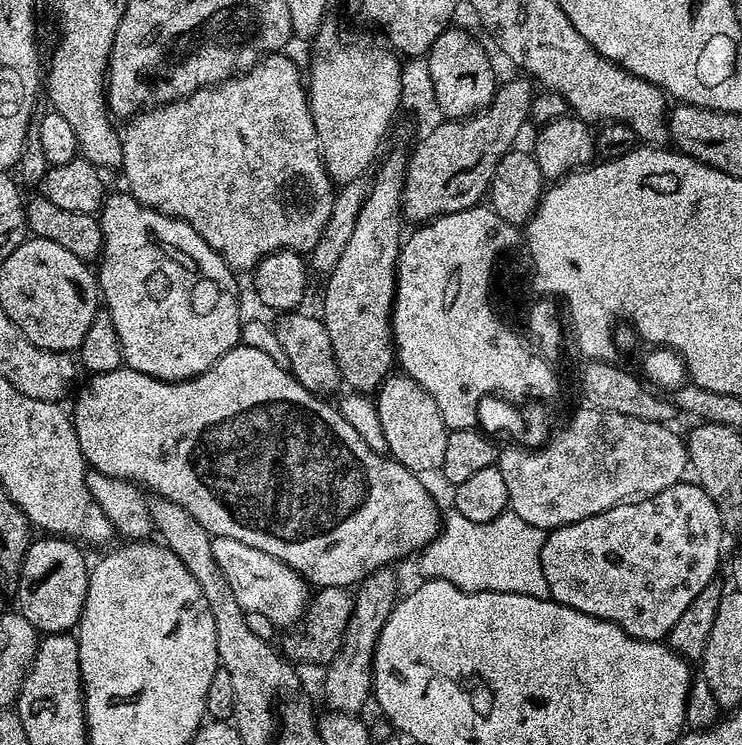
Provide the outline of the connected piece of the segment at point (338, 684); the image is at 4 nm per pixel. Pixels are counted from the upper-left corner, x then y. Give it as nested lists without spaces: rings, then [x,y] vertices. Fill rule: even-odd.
[[[391,567],[380,568],[360,581],[355,589],[352,612],[347,616],[341,648],[337,656],[326,665],[328,673],[324,676],[324,696],[328,699],[327,707],[333,712],[360,714],[370,704],[373,695],[372,659],[378,634],[382,634],[382,626],[386,626],[386,618],[390,618],[392,607],[398,599],[396,576],[392,571]]]

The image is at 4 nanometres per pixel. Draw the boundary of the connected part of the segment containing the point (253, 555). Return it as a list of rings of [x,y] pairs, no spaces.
[[[225,536],[213,539],[212,556],[216,559],[221,576],[230,590],[234,590],[234,598],[238,598],[245,612],[270,618],[270,622],[280,630],[288,630],[293,627],[291,624],[296,626],[301,623],[310,599],[310,585],[293,568],[270,554],[262,554],[262,550],[254,550],[254,546],[246,546],[246,542]]]

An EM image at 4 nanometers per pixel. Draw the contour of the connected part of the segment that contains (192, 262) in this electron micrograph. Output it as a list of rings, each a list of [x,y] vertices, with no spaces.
[[[124,190],[114,193],[113,196],[111,193],[105,199],[104,207],[98,213],[98,219],[104,235],[104,251],[98,261],[98,283],[102,293],[102,304],[114,322],[114,330],[118,330],[118,342],[124,355],[123,363],[127,367],[138,370],[150,378],[169,382],[193,380],[194,377],[203,376],[205,372],[208,372],[210,366],[214,366],[214,362],[222,358],[222,354],[226,354],[231,348],[240,344],[242,315],[240,316],[240,300],[236,297],[240,292],[239,286],[236,285],[237,273],[196,233],[194,226],[190,226],[185,220],[167,216],[158,210],[147,208],[145,204],[139,204],[131,194]]]

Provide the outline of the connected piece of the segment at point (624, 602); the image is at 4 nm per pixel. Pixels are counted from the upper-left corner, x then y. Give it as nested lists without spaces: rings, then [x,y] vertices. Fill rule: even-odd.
[[[681,482],[653,496],[627,501],[602,514],[582,518],[582,522],[551,529],[542,546],[542,574],[546,574],[549,597],[582,614],[614,622],[628,636],[663,641],[674,622],[682,618],[686,606],[717,579],[720,547],[726,539],[718,506],[714,506],[699,483],[688,483]]]

